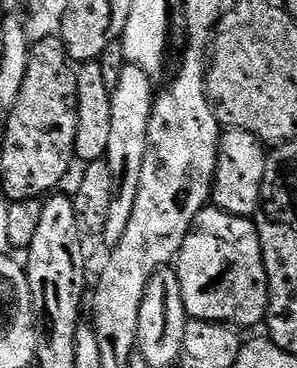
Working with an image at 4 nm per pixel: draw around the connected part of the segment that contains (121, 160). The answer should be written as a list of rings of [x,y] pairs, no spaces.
[[[129,63],[122,65],[119,77],[114,77],[111,88],[111,109],[113,110],[113,124],[109,126],[109,146],[105,163],[111,167],[111,174],[115,178],[115,200],[109,206],[109,222],[99,233],[99,239],[104,251],[115,249],[125,230],[129,226],[129,218],[133,218],[133,202],[137,202],[137,190],[141,186],[141,166],[145,166],[145,150],[147,149],[147,135],[151,121],[151,108],[155,104],[157,95],[153,81],[141,66]]]

